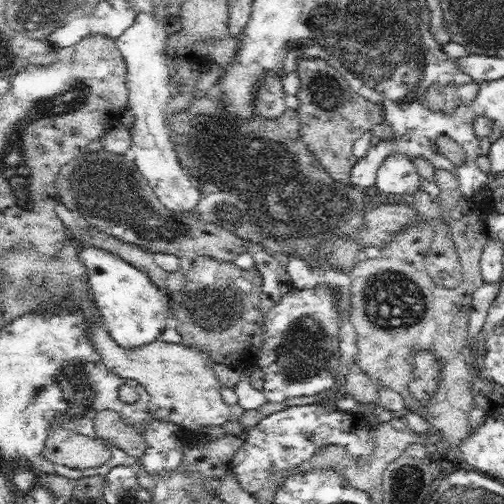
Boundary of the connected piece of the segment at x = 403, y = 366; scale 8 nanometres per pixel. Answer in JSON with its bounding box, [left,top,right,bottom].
[349,188,487,449]

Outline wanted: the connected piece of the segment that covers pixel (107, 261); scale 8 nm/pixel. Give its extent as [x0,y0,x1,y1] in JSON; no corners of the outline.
[80,246,169,349]

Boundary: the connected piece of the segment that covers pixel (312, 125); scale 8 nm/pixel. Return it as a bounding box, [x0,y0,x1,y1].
[296,58,383,183]

